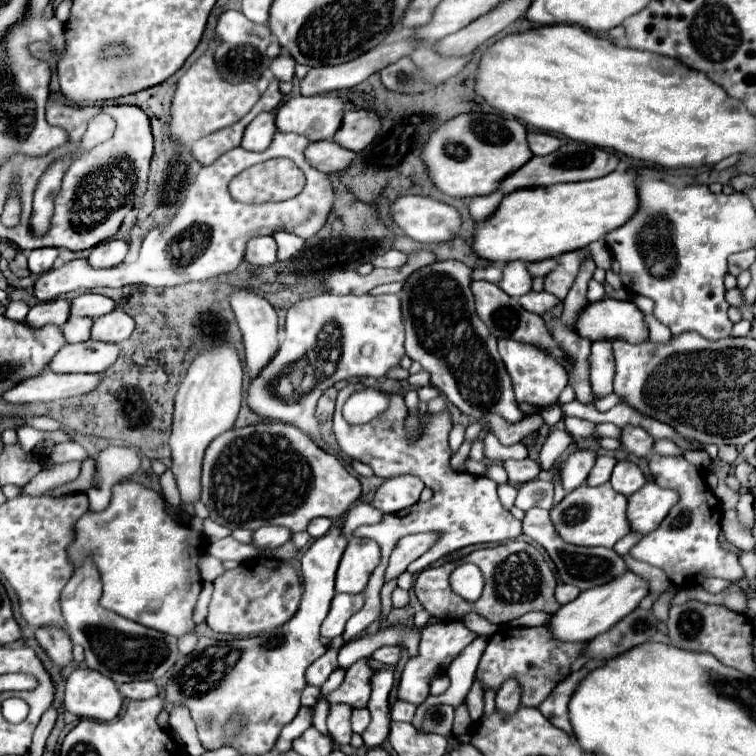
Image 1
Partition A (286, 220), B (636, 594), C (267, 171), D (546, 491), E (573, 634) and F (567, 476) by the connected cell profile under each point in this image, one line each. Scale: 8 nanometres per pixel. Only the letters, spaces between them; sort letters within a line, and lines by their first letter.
A
B E
C
D
F

